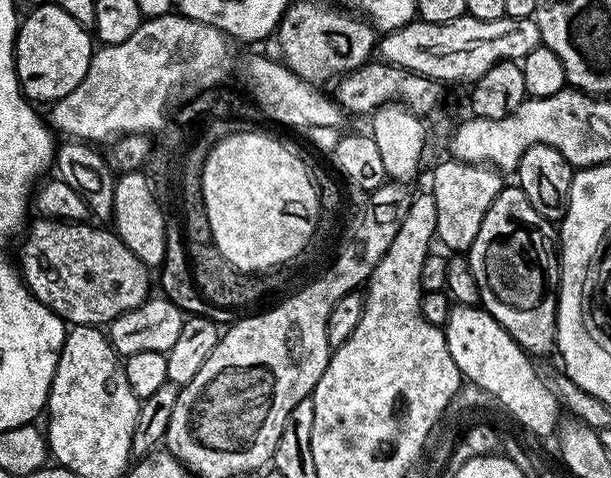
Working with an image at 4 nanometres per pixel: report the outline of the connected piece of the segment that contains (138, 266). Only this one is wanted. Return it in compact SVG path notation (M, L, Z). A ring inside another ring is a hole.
M49 217L36 220L20 248L18 270L31 295L65 323L106 326L147 300L149 267L125 246L115 231L81 221Z

